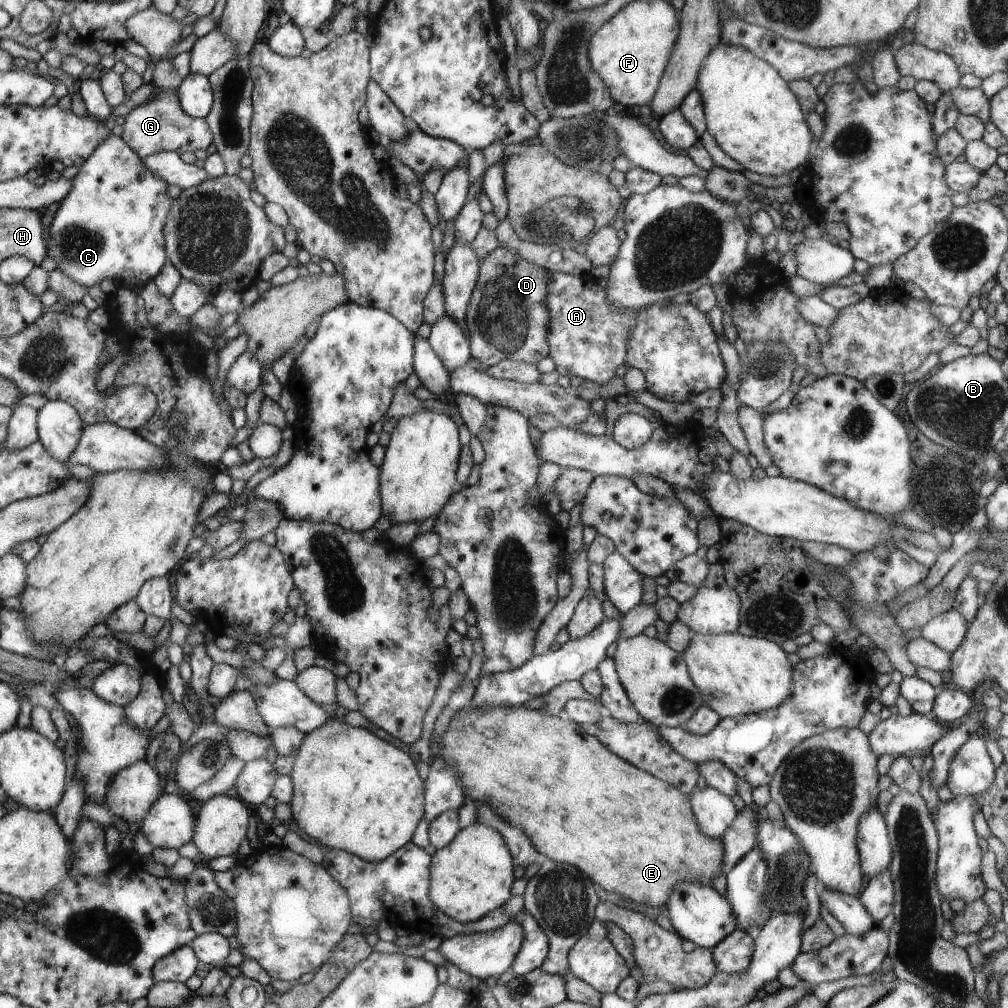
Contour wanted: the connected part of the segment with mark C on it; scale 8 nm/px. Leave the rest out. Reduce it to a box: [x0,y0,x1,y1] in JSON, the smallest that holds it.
[47,134,174,292]

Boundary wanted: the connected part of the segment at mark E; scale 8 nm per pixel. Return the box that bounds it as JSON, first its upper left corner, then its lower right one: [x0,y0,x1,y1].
[435,700,724,907]

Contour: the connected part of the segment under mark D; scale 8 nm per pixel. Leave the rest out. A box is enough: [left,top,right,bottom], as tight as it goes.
[465,245,552,367]

